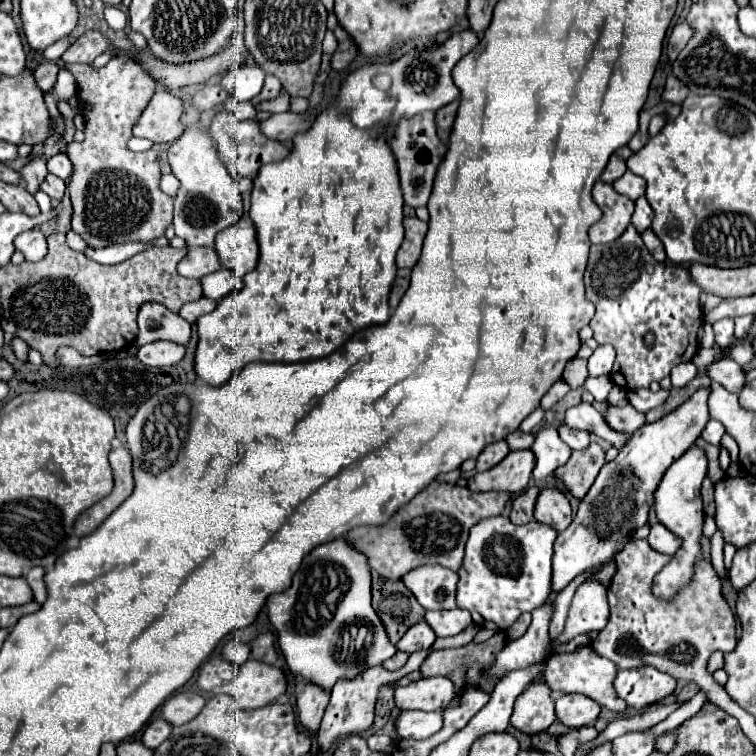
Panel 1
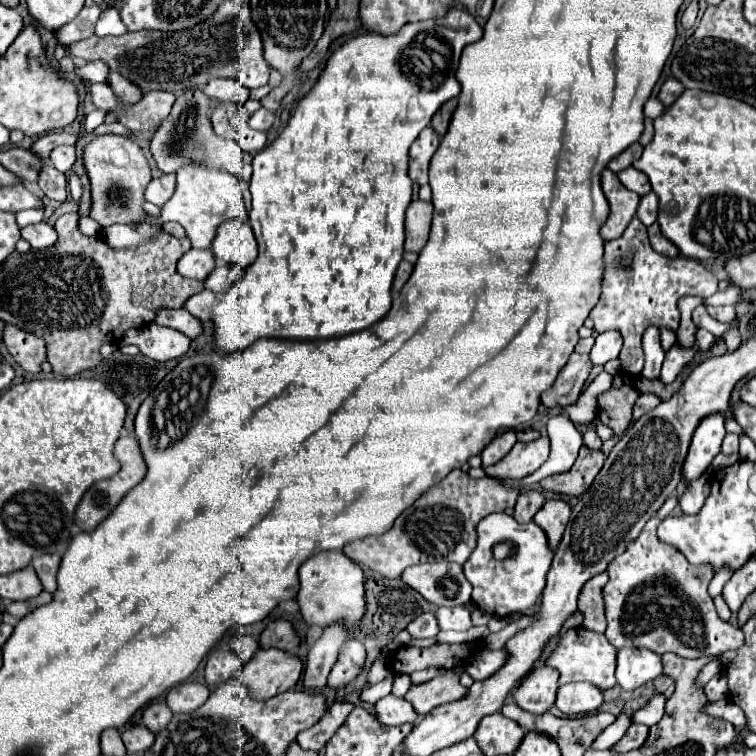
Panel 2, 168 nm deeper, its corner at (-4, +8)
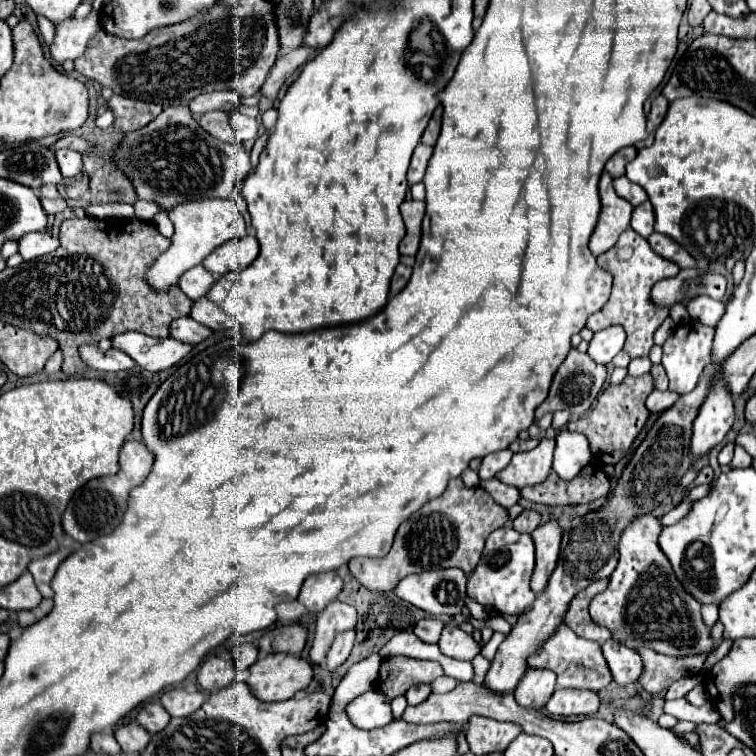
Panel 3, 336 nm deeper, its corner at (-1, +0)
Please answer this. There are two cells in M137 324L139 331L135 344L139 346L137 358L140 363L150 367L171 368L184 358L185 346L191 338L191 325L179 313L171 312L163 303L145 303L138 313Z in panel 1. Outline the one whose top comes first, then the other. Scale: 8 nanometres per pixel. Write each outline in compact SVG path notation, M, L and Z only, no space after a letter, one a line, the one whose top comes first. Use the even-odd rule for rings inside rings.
M145 303L137 317L139 331L135 344L142 347L156 341L169 341L187 346L190 340L190 323L179 313L168 310L163 303Z
M156 341L139 347L137 358L140 363L150 367L172 367L185 355L186 348L181 344L169 341Z

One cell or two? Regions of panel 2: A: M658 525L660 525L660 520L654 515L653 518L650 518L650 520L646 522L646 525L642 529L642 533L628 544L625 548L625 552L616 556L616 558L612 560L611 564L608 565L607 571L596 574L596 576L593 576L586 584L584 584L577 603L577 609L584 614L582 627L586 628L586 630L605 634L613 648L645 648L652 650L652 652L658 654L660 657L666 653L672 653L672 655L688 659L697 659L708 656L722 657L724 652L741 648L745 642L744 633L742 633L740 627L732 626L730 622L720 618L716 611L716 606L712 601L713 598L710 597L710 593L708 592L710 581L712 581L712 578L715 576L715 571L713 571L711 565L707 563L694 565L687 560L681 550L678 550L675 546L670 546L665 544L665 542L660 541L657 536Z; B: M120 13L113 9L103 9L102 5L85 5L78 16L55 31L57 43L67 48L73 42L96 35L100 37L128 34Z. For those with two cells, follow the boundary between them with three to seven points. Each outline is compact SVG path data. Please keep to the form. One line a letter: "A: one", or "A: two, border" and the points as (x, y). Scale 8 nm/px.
A: two, border (607, 571), (609, 577), (602, 588), (606, 620), (606, 627), (603, 632)
B: two, border (103, 9), (94, 25), (95, 34)

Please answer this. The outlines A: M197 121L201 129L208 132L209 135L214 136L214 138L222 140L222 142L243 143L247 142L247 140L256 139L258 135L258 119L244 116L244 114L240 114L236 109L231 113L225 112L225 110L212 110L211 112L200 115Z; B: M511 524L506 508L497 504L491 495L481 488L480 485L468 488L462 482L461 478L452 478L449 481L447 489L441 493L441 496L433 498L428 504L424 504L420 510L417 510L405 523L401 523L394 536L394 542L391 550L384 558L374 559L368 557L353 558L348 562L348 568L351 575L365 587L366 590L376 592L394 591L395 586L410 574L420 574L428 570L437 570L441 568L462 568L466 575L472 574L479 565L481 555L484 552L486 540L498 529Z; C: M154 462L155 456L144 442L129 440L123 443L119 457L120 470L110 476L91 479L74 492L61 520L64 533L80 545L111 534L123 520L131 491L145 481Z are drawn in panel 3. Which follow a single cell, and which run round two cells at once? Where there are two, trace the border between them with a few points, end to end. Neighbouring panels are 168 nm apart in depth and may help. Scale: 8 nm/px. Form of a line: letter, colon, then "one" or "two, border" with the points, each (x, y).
A: two, border (230, 113), (229, 122), (239, 141)
B: one
C: one

